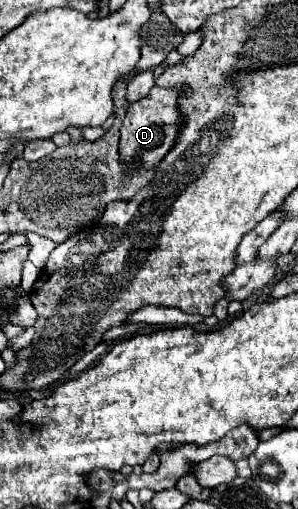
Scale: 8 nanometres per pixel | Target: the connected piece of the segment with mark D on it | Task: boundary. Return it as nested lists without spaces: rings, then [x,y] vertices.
[[[154,85],[146,97],[134,101],[128,107],[126,119],[120,129],[122,161],[132,161],[136,157],[142,157],[142,165],[146,169],[152,169],[164,159],[164,155],[176,145],[176,137],[184,123],[184,115],[178,105],[180,97],[182,97],[182,89],[166,89],[166,87]]]

